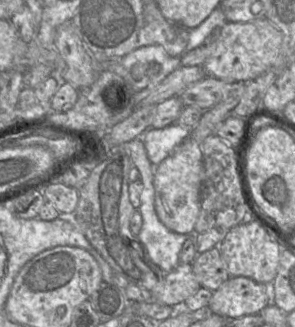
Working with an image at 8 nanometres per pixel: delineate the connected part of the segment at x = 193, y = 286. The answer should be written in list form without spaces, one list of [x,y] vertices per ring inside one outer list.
[[[179,264],[166,273],[163,283],[152,292],[152,301],[177,310],[200,288],[192,270],[192,264]]]

